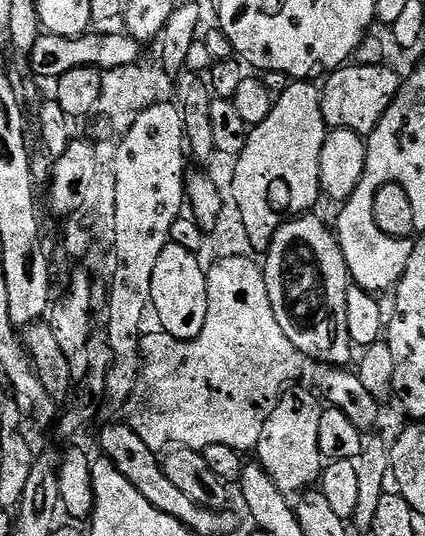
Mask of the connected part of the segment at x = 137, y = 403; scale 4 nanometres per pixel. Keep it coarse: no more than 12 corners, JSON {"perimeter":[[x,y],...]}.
{"perimeter":[[250,256],[198,337],[147,331],[124,420],[157,454],[257,449],[302,353]]}

